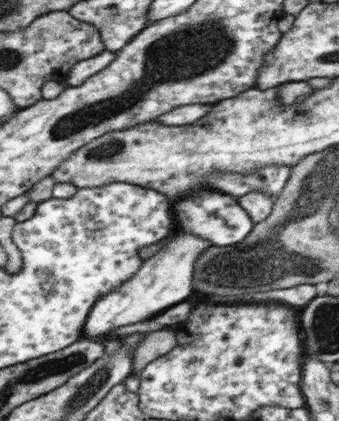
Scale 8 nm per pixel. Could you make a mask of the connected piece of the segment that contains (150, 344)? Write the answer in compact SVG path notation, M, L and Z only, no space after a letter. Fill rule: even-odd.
M171 329L149 332L144 336L144 342L134 352L132 376L139 377L147 364L156 357L170 352L176 345L177 340Z

